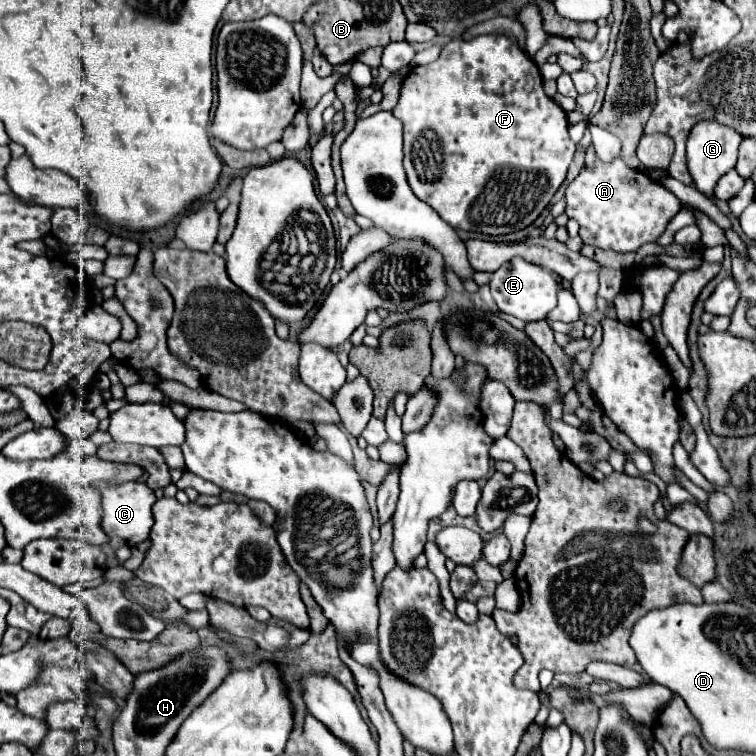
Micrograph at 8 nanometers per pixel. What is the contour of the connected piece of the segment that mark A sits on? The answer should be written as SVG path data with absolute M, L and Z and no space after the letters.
M615 159L615 163L595 163L595 167L583 167L581 173L577 175L575 181L569 183L565 191L565 213L579 223L579 237L583 239L585 245L593 245L599 249L611 249L617 253L627 253L627 251L637 251L641 245L657 241L661 233L665 231L667 223L679 213L681 201L665 189L659 181L649 177L645 171L631 169L627 167L621 159Z

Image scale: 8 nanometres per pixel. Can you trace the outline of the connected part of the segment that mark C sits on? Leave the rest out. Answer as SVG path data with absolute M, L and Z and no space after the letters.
M99 483L103 491L103 529L109 533L111 541L109 545L113 549L119 549L121 545L137 545L149 537L149 531L153 527L153 513L151 507L157 501L153 491L145 483L123 483L119 487L111 487L109 483Z

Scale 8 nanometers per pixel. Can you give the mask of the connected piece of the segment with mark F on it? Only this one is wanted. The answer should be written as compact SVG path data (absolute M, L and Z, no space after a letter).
M479 35L471 41L463 41L463 39L453 39L443 47L443 55L433 61L431 65L421 65L421 67L413 67L409 71L409 75L403 81L403 89L401 89L401 99L397 103L397 107L393 109L393 115L397 115L397 119L403 121L403 165L407 171L407 181L411 191L425 201L427 205L431 205L439 217L449 223L453 229L463 229L469 233L485 233L485 235L507 235L519 229L529 227L539 215L541 211L549 205L551 197L555 195L555 191L561 187L561 183L565 181L567 169L573 161L573 153L575 153L575 143L569 139L567 133L567 119L563 109L545 95L543 91L543 79L539 75L537 65L533 63L533 59L519 49L509 37L505 35Z

